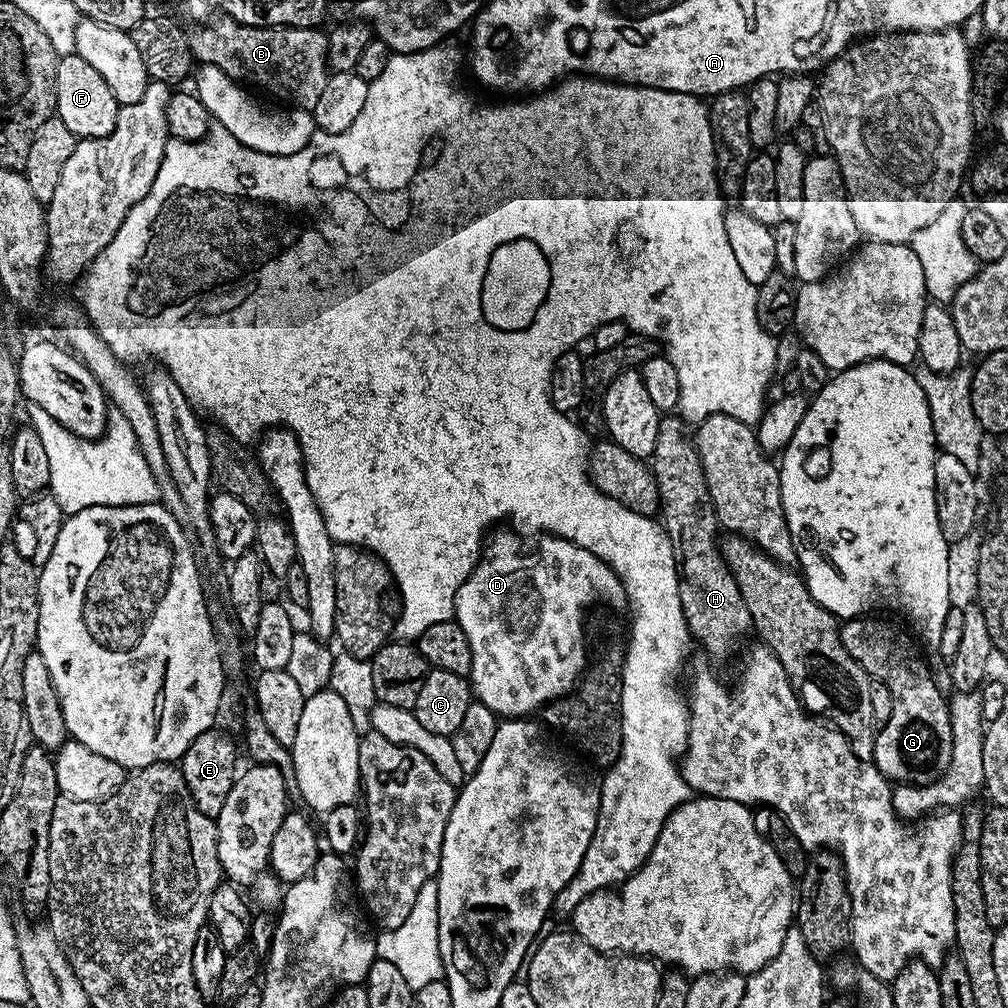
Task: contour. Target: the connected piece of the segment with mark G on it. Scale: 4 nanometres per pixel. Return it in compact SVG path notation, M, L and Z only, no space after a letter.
M865 614L845 619L840 624L840 637L842 646L846 646L846 654L850 654L850 658L854 658L854 662L858 662L872 680L882 682L890 690L890 698L894 702L890 722L876 733L876 769L889 782L899 782L904 786L933 784L944 775L952 757L949 701L946 696L944 700L927 662L920 657L917 641L911 635L908 637L898 625L888 620L875 620L874 617Z

